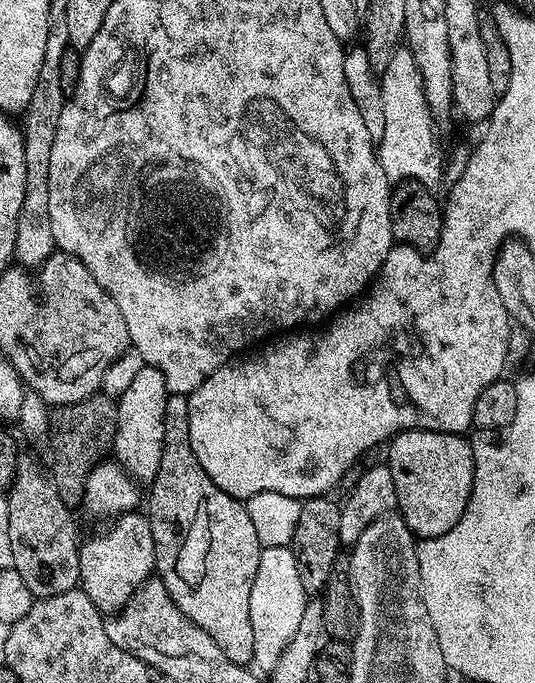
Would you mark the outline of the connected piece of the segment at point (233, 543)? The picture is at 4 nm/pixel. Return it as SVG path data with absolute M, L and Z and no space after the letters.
M169 395L164 415L162 462L146 492L146 515L154 534L155 571L170 598L194 626L206 630L230 662L253 663L250 586L258 574L261 544L245 505L226 494L202 470L190 446L188 396Z

